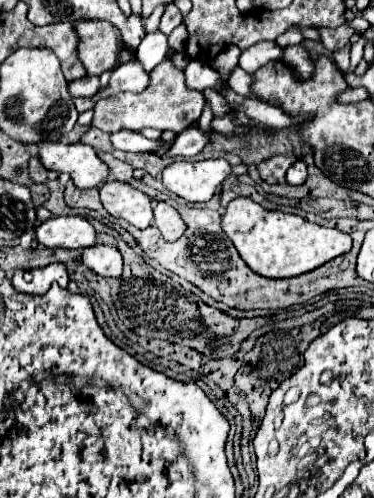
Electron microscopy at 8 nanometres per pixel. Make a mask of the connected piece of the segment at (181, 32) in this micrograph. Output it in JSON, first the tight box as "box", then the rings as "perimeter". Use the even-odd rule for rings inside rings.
{"box":[169,26,187,52],"perimeter":[[[177,26],[177,28],[171,32],[171,36],[169,36],[169,46],[175,48],[177,52],[183,52],[185,40],[187,40],[187,30],[185,30],[183,26]]]}

